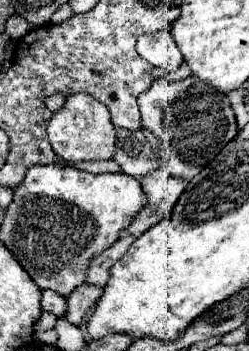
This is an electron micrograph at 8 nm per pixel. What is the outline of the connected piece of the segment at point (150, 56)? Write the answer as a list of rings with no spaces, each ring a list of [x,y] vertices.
[[[170,30],[140,36],[136,42],[136,52],[152,66],[158,66],[166,72],[176,72],[184,62]]]

